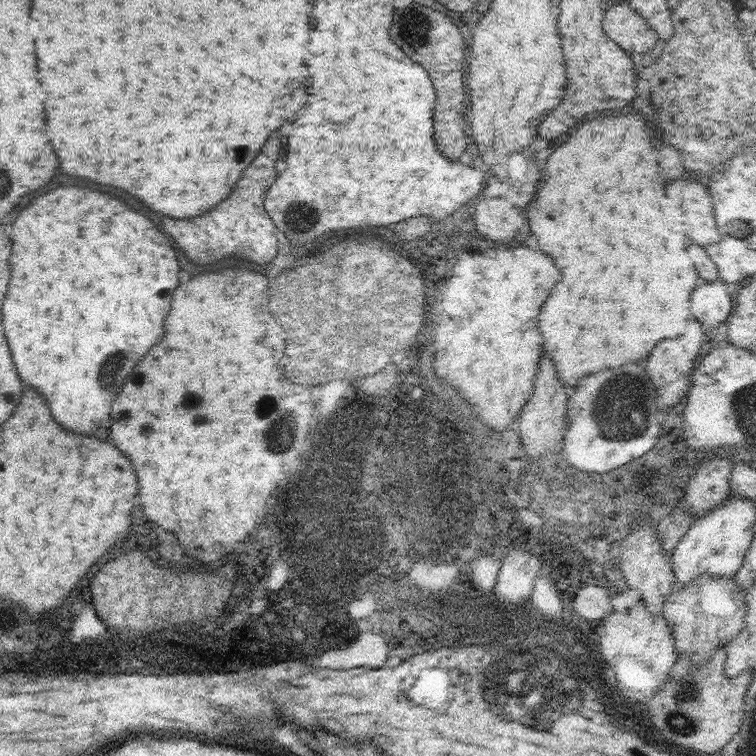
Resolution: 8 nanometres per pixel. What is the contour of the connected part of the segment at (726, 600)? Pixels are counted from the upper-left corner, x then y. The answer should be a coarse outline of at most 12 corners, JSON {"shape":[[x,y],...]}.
{"shape":[[677,580],[663,615],[677,656],[703,664],[744,628],[734,580]]}

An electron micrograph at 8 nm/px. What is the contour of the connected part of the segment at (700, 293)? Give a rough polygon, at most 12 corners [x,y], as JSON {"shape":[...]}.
{"shape":[[721,278],[700,281],[690,310],[720,328],[733,309],[733,290]]}

